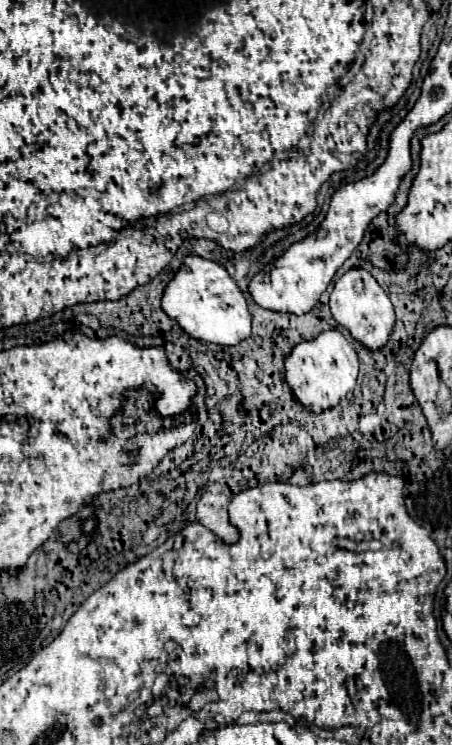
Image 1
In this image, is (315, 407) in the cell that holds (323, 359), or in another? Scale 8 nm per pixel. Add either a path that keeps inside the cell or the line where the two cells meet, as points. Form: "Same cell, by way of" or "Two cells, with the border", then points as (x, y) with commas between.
Same cell, by way of (320, 383)

